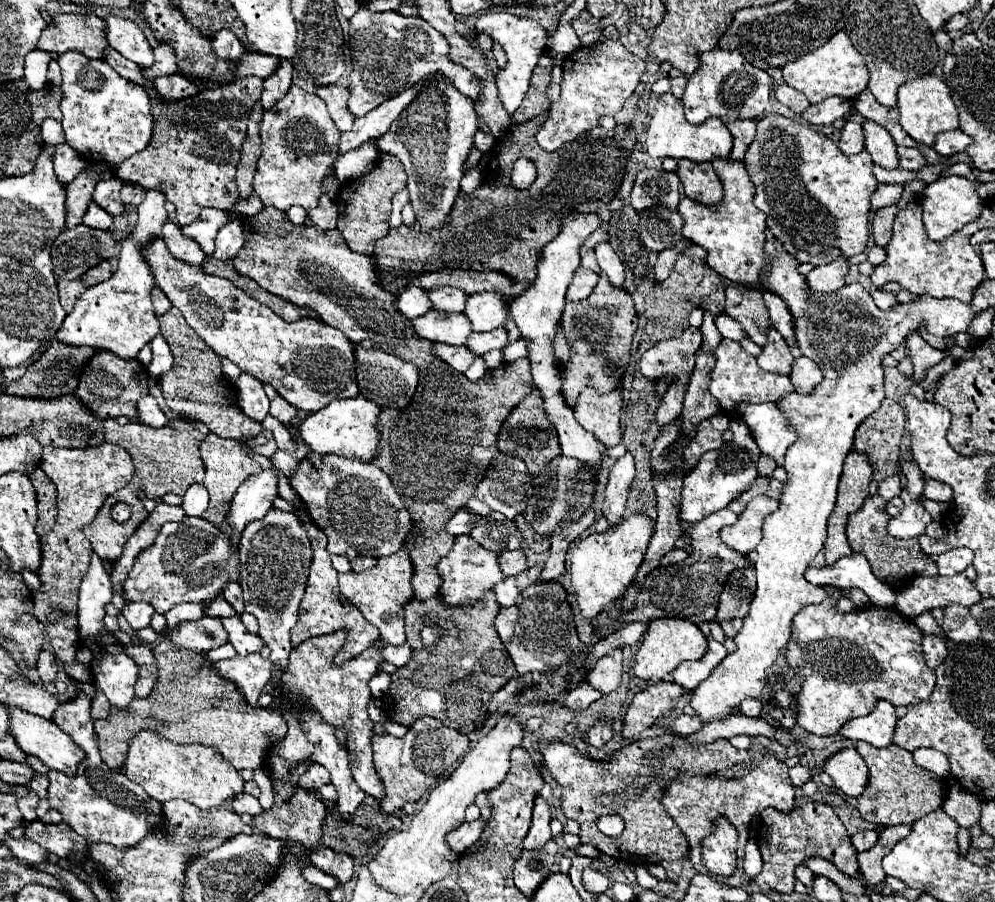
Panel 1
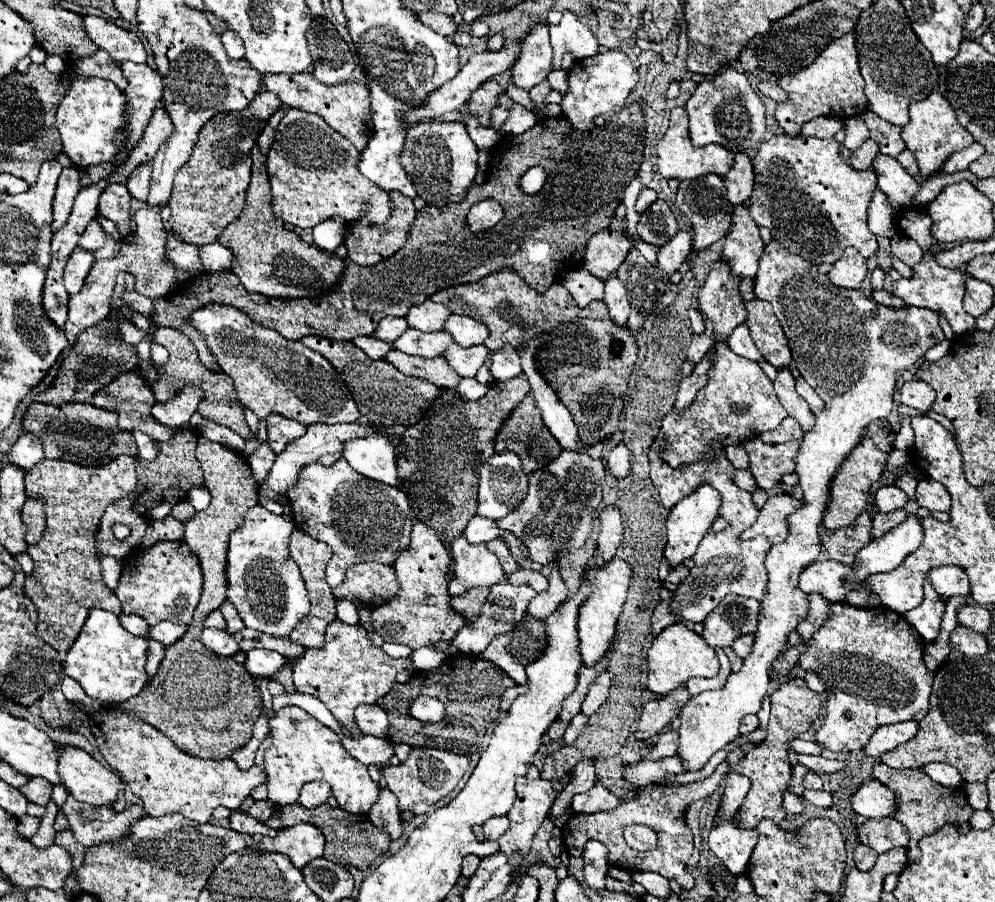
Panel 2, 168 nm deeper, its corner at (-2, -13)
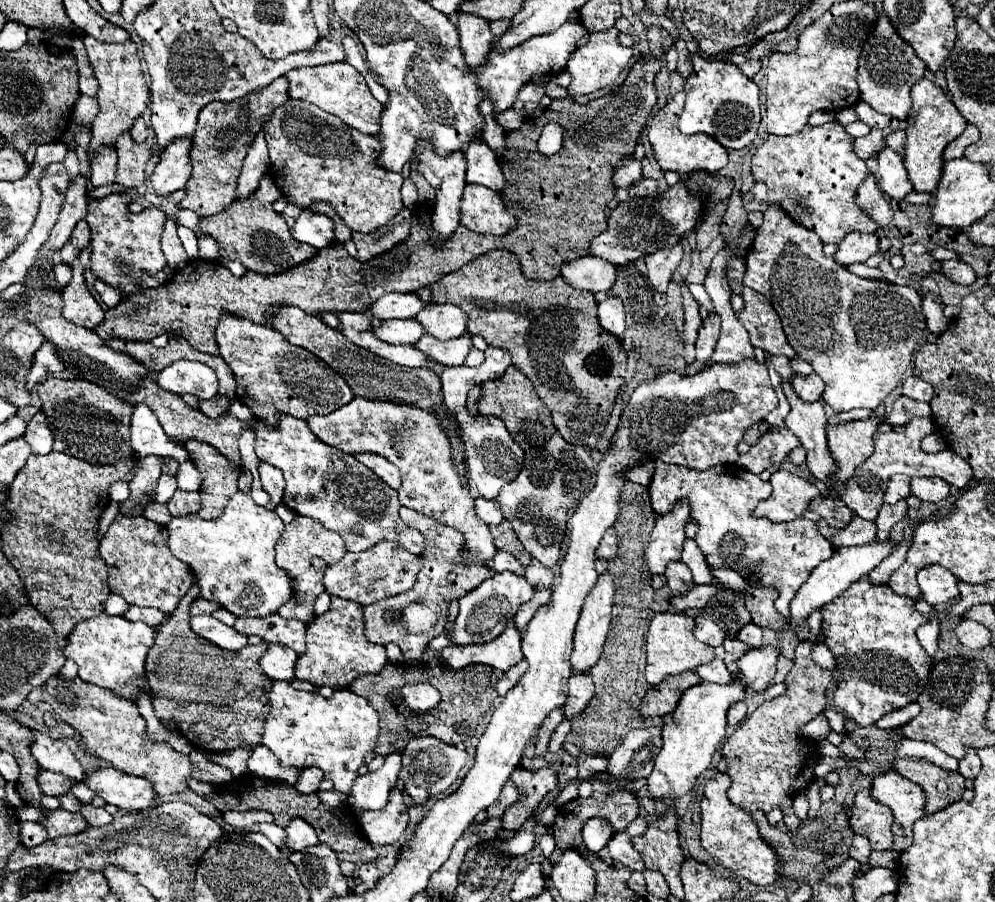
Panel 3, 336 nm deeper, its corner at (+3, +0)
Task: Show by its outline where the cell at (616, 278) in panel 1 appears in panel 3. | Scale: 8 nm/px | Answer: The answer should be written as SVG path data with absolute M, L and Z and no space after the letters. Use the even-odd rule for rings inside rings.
M606 298L598 304L598 322L608 334L616 338L624 336L624 306L620 298Z

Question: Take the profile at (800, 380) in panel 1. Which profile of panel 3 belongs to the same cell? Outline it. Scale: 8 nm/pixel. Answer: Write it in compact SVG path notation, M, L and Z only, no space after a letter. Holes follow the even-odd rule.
M810 374L806 380L802 378L792 378L790 380L794 392L804 400L804 402L816 402L822 398L824 392L824 382L818 378L818 374Z

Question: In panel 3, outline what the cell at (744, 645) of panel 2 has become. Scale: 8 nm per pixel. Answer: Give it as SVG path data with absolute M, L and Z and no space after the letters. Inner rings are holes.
M746 624L746 626L740 630L738 640L746 642L746 644L752 646L752 648L760 648L760 646L762 646L762 628L756 626L756 624Z

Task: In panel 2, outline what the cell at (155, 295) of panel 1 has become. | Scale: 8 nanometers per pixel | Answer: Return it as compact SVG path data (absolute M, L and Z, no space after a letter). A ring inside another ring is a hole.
M125 291L123 293L123 297L121 297L121 301L123 301L123 309L125 309L125 303L131 303L131 307L135 309L135 311L139 311L141 315L145 315L145 317L151 317L153 315L153 311L155 311L155 305L153 305L153 301L149 299L149 297L145 297L145 295L141 295L141 293L137 293L137 291Z

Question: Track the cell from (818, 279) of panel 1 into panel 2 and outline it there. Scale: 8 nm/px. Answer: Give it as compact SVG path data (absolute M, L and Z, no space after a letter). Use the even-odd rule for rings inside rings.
M849 247L843 257L829 271L829 283L845 289L859 289L867 275L867 259L861 257L853 247Z

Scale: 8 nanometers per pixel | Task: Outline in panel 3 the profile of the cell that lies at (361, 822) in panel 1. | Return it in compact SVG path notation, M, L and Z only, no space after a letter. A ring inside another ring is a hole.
M246 774L244 778L234 778L228 784L216 786L216 792L208 800L220 812L228 812L228 810L266 810L274 816L274 824L278 824L280 828L286 828L292 818L302 818L308 824L312 824L320 842L328 844L338 854L358 852L364 846L368 846L368 842L362 838L356 812L352 812L350 806L340 806L340 808L330 810L330 806L324 804L322 800L318 800L316 794L306 794L304 796L304 794L296 792L294 786L290 786L286 782L280 782L280 780L262 780L262 778L256 778L252 774Z

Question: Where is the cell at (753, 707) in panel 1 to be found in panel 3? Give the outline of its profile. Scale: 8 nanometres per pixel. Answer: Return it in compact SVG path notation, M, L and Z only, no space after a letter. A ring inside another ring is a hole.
M736 702L728 708L728 726L736 726L744 720L746 716L746 704L744 702Z

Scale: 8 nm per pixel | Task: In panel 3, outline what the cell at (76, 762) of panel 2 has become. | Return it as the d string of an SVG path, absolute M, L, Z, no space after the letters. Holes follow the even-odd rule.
M104 768L86 776L86 786L102 796L108 804L122 810L146 812L156 804L152 784L140 776L130 776L114 768Z

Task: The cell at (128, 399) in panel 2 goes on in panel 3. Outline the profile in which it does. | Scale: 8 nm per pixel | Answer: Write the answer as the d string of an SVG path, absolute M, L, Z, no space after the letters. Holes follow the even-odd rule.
M144 378L140 382L140 388L136 392L132 392L128 398L126 398L130 404L140 404L144 402L154 414L156 418L160 420L160 426L164 428L164 432L170 436L170 438L176 438L178 442L186 442L186 440L198 440L198 442L206 442L210 446L214 446L222 456L226 456L230 462L236 462L236 464L242 464L240 460L240 450L238 450L238 438L240 438L240 432L242 430L252 430L252 424L250 422L240 422L236 420L236 416L232 416L230 412L220 416L220 418L208 418L204 416L200 410L196 408L190 408L184 400L180 400L176 394L168 394L166 390L160 390L160 386L156 386L156 382L152 378Z

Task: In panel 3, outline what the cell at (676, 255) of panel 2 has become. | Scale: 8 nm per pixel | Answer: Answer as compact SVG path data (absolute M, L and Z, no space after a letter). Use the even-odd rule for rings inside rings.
M676 244L672 248L662 248L656 254L650 254L644 258L648 268L648 280L658 292L666 292L668 284L672 280L674 270L678 268L682 260L682 246Z

